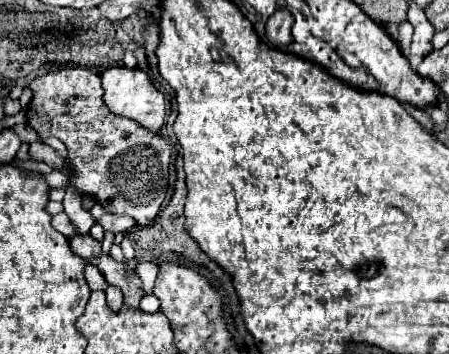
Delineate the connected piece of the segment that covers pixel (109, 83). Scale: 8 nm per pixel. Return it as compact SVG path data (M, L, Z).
M109 67L101 73L101 81L105 91L103 101L115 115L135 119L151 131L161 129L161 125L165 123L165 97L159 89L155 89L155 85L151 83L145 71L129 69L129 67Z

